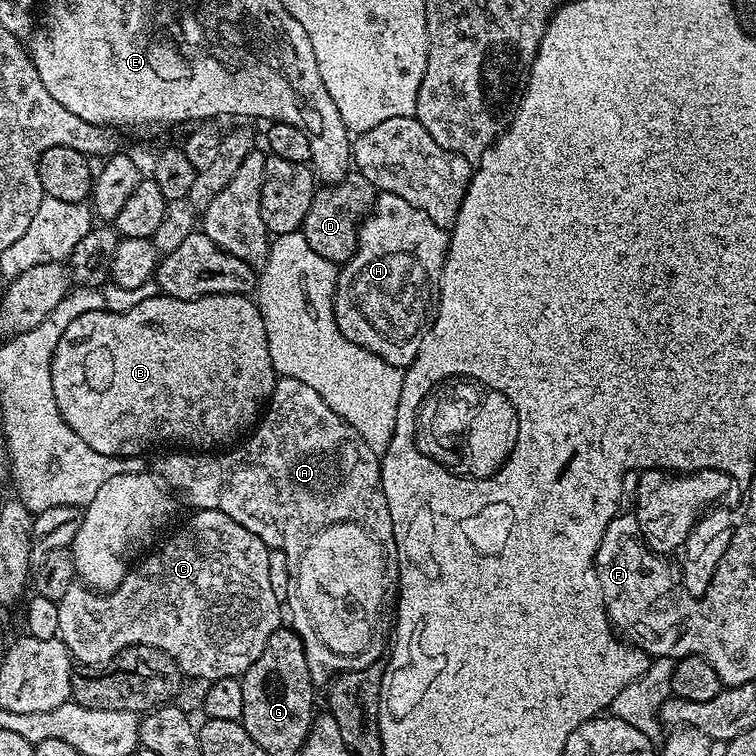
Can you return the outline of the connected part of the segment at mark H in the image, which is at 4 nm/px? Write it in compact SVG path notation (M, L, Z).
M380 192L372 211L364 217L356 233L356 252L342 265L336 277L332 309L338 330L350 342L378 354L396 368L407 369L414 362L421 339L436 315L440 298L440 275L448 257L449 233L439 228L398 194Z

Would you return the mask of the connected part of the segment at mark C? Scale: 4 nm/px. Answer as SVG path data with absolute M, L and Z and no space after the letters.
M201 508L191 514L193 516L164 545L153 547L139 563L129 568L126 578L113 592L94 592L87 586L73 586L56 601L58 638L68 647L77 665L111 664L122 649L135 644L162 650L174 658L185 677L197 676L210 681L243 677L244 672L258 662L258 654L266 647L266 638L282 624L282 604L274 598L270 586L269 548L258 534L250 534L246 526L238 526L234 518L218 510Z

